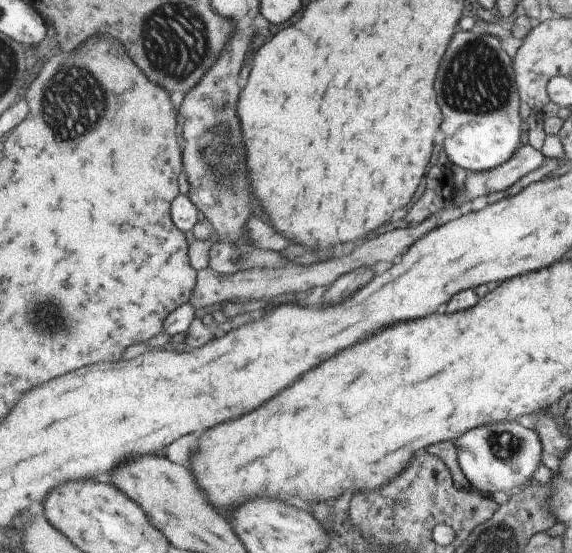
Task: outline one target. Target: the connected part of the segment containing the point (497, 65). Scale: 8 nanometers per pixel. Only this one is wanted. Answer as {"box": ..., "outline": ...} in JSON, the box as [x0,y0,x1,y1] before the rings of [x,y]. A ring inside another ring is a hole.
{"box":[436,28,526,172],"outline":[[[475,28],[458,32],[452,52],[448,52],[444,68],[440,68],[440,84],[436,84],[436,92],[440,106],[444,108],[441,131],[445,134],[443,144],[450,165],[472,172],[487,172],[511,160],[518,147],[523,146],[522,136],[526,125],[520,116],[520,94],[516,86],[514,59],[494,35],[481,33]]]}

